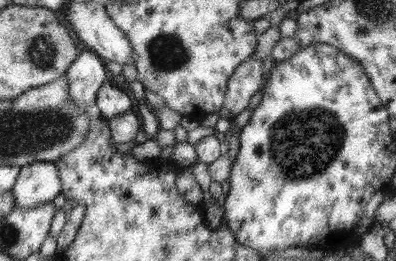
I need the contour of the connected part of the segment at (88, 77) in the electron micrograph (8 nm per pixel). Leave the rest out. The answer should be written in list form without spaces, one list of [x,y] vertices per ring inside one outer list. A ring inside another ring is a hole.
[[[82,50],[66,72],[68,96],[81,110],[96,102],[98,90],[107,81],[105,62],[93,51]]]

